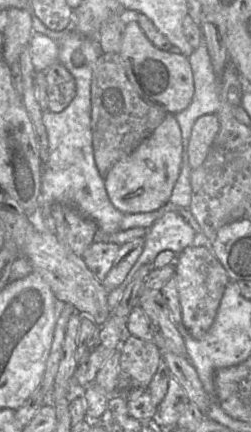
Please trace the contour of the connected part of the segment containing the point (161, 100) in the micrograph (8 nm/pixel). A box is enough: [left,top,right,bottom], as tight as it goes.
[118,21,194,114]

